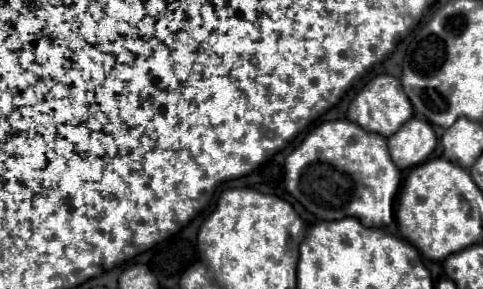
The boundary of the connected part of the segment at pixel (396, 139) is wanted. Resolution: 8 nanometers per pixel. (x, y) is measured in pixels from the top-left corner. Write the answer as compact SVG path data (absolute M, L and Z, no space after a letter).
M413 117L387 141L393 163L399 169L409 169L423 163L433 153L437 137L431 123Z

